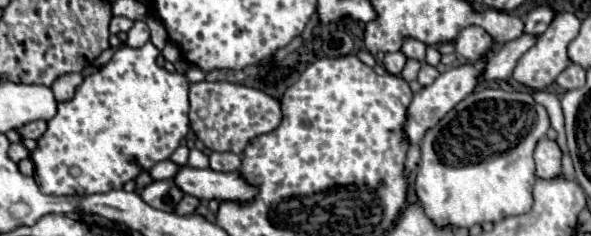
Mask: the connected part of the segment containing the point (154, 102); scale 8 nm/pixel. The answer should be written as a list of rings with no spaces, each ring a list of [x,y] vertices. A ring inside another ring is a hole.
[[[150,41],[146,45],[142,45],[142,47],[138,47],[138,49],[126,45],[126,47],[118,49],[104,67],[100,67],[96,73],[84,77],[84,83],[76,89],[74,99],[70,99],[66,103],[58,103],[56,117],[48,121],[48,129],[38,139],[38,149],[32,153],[32,159],[36,163],[34,179],[38,181],[38,185],[40,185],[40,189],[44,193],[48,193],[48,195],[92,195],[92,193],[108,193],[112,189],[122,189],[122,185],[126,181],[132,181],[142,169],[152,169],[154,163],[164,161],[164,159],[168,159],[174,153],[174,149],[182,143],[182,139],[190,131],[190,119],[188,119],[188,105],[190,105],[190,101],[188,101],[188,87],[190,87],[190,81],[182,73],[168,73],[164,67],[160,67],[156,63],[156,59],[158,59],[158,49]],[[70,167],[78,167],[80,173],[72,175]]]

